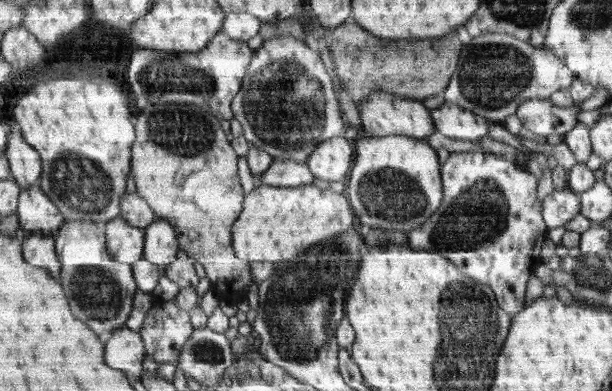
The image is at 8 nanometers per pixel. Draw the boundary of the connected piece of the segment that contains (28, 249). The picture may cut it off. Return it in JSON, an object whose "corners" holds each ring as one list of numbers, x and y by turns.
{"corners":[[37,232,26,235,23,241,23,255,27,263,43,267,55,279,61,281,61,260,56,250,55,236]]}

